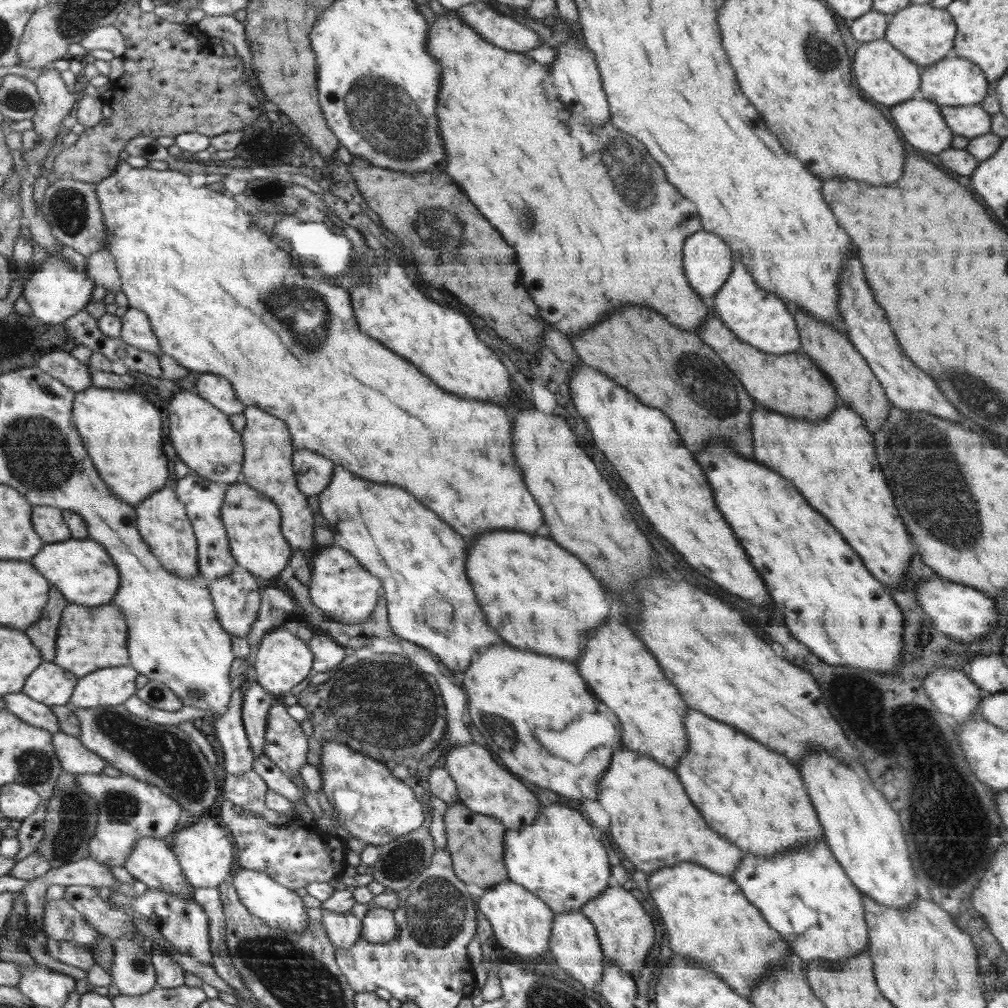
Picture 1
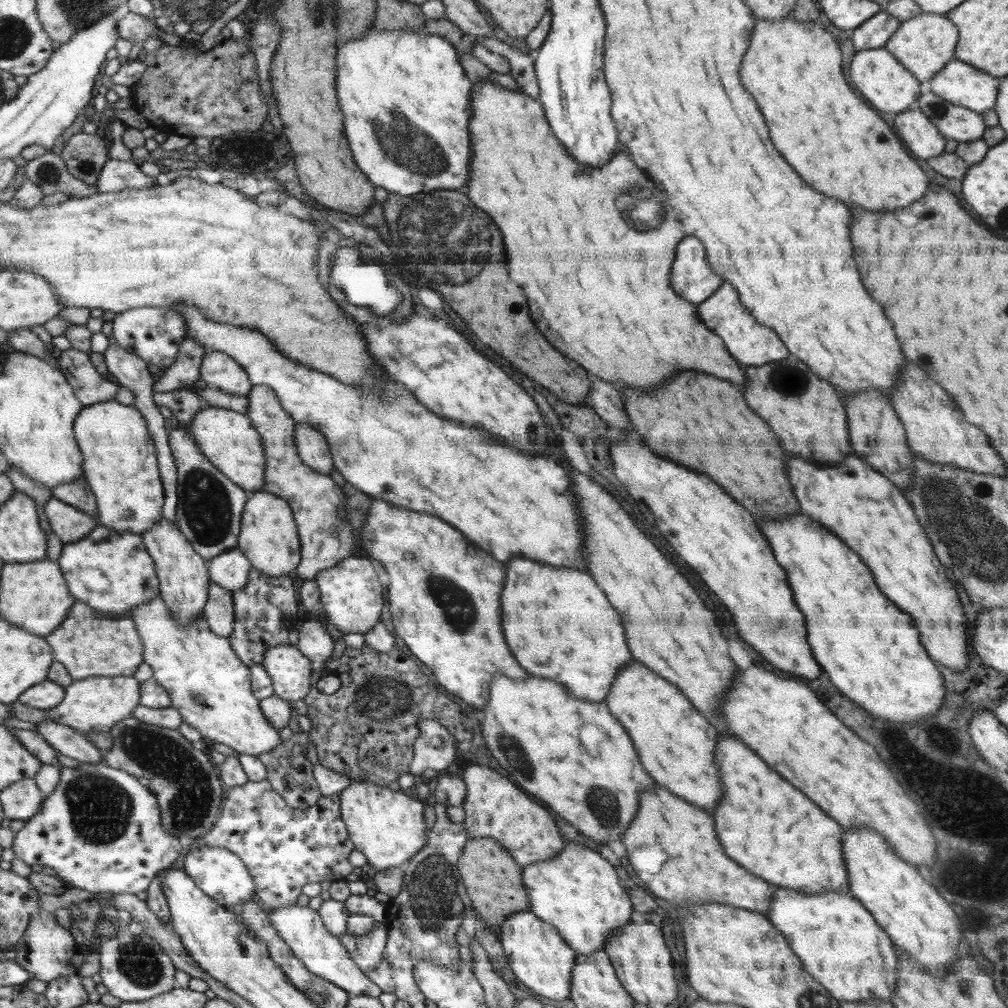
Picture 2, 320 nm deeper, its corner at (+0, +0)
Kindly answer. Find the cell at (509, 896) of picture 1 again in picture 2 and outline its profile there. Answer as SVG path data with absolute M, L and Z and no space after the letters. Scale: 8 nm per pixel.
M531 911L514 913L500 926L500 941L507 962L516 976L543 1000L567 1000L571 996L576 952L568 946L555 926L536 917Z

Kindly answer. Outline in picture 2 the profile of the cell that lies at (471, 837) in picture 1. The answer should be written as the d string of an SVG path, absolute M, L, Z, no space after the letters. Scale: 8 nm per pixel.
M468 836L458 867L460 874L463 874L468 894L471 895L474 912L488 926L493 926L498 936L500 936L500 926L510 915L530 911L529 894L523 882L523 867L500 846L496 839L490 837L472 839Z

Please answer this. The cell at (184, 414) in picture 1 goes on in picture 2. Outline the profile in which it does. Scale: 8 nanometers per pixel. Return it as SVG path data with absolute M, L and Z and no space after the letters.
M209 406L198 412L187 427L196 438L197 445L200 446L203 453L232 482L249 493L262 490L265 484L267 458L261 434L255 426L252 426L248 414Z

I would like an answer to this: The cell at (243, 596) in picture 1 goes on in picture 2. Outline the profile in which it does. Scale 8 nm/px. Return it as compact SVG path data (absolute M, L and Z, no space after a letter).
M238 548L228 549L226 553L209 559L208 563L210 580L232 595L245 588L253 568L248 557Z

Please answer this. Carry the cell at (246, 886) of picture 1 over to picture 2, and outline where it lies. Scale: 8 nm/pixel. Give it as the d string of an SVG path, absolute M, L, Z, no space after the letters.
M303 902L300 906L296 904L290 907L282 907L282 909L266 911L268 913L268 918L271 918L272 924L275 926L275 929L278 931L280 936L284 939L284 942L291 947L291 951L294 955L296 955L296 958L299 958L304 963L304 966L307 967L308 970L312 971L312 974L318 974L322 978L328 979L328 982L332 982L332 984L339 986L342 990L348 991L350 997L372 996L374 998L378 998L378 996L382 994L382 988L375 982L372 982L366 975L366 972L359 969L359 966L349 954L347 947L342 946L338 937L332 934L331 931L323 925L323 920L320 920L318 911L310 910L305 902Z

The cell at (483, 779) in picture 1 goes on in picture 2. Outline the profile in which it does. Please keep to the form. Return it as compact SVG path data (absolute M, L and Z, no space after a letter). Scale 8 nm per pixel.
M478 764L467 766L462 778L467 785L467 797L461 805L465 812L462 823L470 838L496 839L521 867L530 866L533 862L551 860L563 850L564 842L558 836L558 828L554 826L550 814L532 798L528 798L518 786L514 786L510 779L492 768Z

